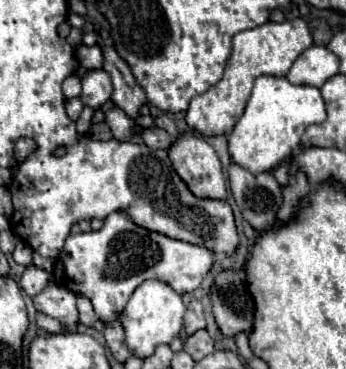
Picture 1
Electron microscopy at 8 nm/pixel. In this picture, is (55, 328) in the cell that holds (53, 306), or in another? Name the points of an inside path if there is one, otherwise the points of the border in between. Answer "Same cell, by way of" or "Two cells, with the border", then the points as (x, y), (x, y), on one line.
Two cells, with the border (37, 312), (47, 314), (48, 316), (51, 316), (52, 318), (59, 320), (60, 324), (62, 324), (63, 327), (65, 327)

